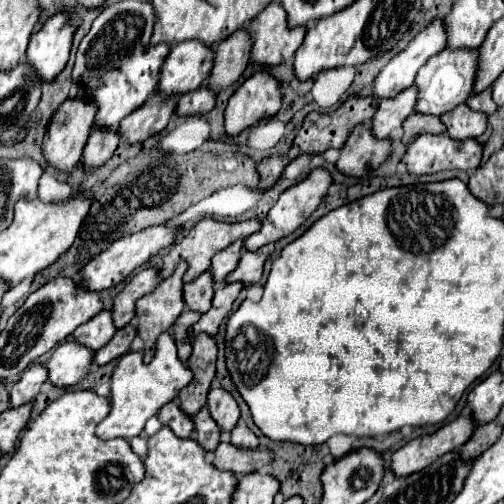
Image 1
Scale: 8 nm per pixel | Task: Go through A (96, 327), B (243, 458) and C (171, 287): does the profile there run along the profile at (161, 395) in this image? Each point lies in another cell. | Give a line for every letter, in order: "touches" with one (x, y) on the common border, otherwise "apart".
A: apart
B: apart
C: touches (154, 349)

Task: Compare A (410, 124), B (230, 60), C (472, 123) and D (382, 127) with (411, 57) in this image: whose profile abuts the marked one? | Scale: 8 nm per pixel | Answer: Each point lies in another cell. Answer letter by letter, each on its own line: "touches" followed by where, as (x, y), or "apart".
A: apart
B: apart
C: apart
D: touches (396, 95)

